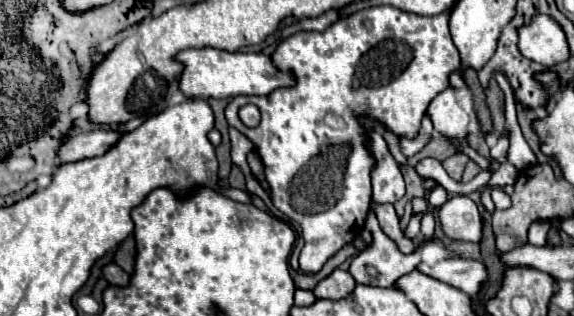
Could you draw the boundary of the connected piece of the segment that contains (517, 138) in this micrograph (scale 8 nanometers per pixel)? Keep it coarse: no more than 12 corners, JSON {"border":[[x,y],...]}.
{"border":[[503,74],[495,80],[505,94],[505,128],[509,162],[517,170],[535,164],[515,116],[515,96]]}

